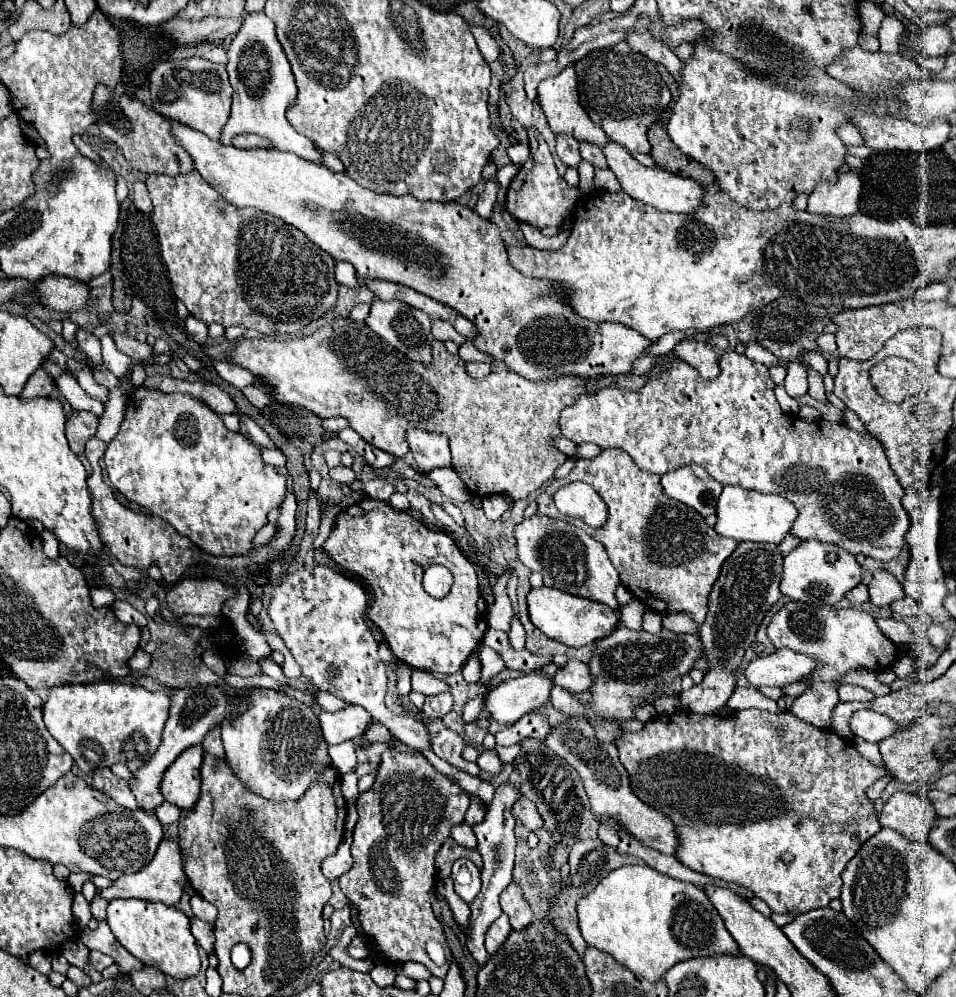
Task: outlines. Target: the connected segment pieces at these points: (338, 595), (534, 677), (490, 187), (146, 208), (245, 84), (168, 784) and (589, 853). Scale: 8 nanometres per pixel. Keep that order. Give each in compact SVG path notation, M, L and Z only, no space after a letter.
M315 565L295 569L273 587L269 617L285 641L285 647L301 667L301 673L315 689L365 707L375 721L385 725L405 745L421 751L429 749L431 737L421 721L393 713L385 707L387 675L385 665L377 655L379 643L365 623L367 607L369 595L355 579L335 573L325 565Z
M539 673L505 679L483 695L483 709L501 725L511 725L519 717L539 709L551 693L551 681Z
M497 179L493 181L487 181L485 183L485 191L479 195L477 203L475 203L475 213L481 217L481 219L489 219L491 211L493 211L493 203L495 203L495 197L497 197Z
M137 181L133 185L133 203L135 203L135 207L139 211L143 211L147 215L153 211L153 205L151 205L151 199L149 199L149 193L147 193L147 187L141 181Z
M265 13L247 15L239 33L235 35L233 43L227 51L229 63L229 81L233 85L233 107L227 127L223 127L221 143L229 145L233 135L237 133L255 133L261 137L271 139L275 149L291 151L303 159L321 163L321 153L315 149L313 141L299 135L285 117L285 111L293 105L297 85L291 73L291 65L283 53L281 43L275 37L275 23Z
M201 745L185 749L171 763L159 785L165 801L177 805L179 809L191 809L195 805L201 787L201 763L203 763Z
M593 839L593 841L577 841L571 849L571 855L569 855L569 867L571 867L571 873L567 879L561 879L561 883L555 883L549 893L547 893L547 903L549 903L549 913L545 917L545 921L549 921L559 933L563 933L567 937L567 941L571 941L571 947L579 953L579 957L583 957L585 949L587 949L587 943L583 941L581 933L579 933L579 925L577 925L577 901L589 893L591 889L595 889L595 885L613 869L617 867L623 867L627 863L643 863L639 861L637 857L627 857L627 855L619 855L615 853L615 849L611 849L609 845L601 845L599 839Z

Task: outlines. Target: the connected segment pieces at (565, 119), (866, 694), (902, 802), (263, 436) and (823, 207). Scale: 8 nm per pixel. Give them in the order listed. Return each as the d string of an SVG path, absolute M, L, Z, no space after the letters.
M569 65L563 73L559 73L557 77L551 77L551 79L545 79L539 83L537 87L537 101L547 117L547 123L551 127L551 131L555 135L571 135L575 137L577 141L587 141L587 143L593 143L593 145L607 145L609 143L609 137L599 129L595 127L585 109L579 105L579 97L577 97L577 79L575 79L575 71L573 71L573 65Z
M841 685L839 687L839 699L841 701L869 701L873 697L871 691L857 687L857 685Z
M897 791L883 805L879 823L883 827L897 831L899 835L903 835L909 841L927 843L929 829L935 819L937 819L935 809L927 799L923 799L915 793Z
M243 415L243 423L245 423L245 427L247 427L247 431L249 431L249 437L253 439L253 443L257 443L257 445L261 445L261 447L267 447L267 449L277 449L277 445L269 439L269 435L267 435L253 419L249 419L249 417Z
M839 173L835 183L821 181L817 189L809 195L809 213L815 215L833 215L833 217L849 217L859 211L861 197L861 175L857 173Z

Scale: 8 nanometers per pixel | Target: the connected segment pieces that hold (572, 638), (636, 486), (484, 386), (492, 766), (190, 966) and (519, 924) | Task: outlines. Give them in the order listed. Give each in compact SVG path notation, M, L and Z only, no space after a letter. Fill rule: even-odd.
M551 587L531 589L527 593L527 611L529 611L531 623L541 633L545 633L549 639L565 643L569 647L589 645L597 639L611 635L613 629L617 627L617 613L613 609L609 609L607 605L583 599L583 597L575 597L575 595L569 595L559 589L551 589Z
M603 449L593 459L577 459L573 471L565 479L555 479L549 483L545 491L537 495L537 515L547 515L553 519L569 519L573 525L587 531L591 537L595 537L599 543L605 545L607 555L613 563L613 567L619 573L621 583L649 609L657 613L689 613L691 619L701 625L701 621L707 615L707 597L709 591L719 577L719 569L723 561L735 551L737 541L719 537L713 527L709 527L699 513L695 513L691 507L683 505L681 501L675 501L663 493L663 487L659 483L659 475L639 469L633 459L621 451L621 449ZM571 481L587 481L595 487L595 491L601 495L601 499L609 507L609 521L601 529L591 529L583 521L575 521L573 517L561 515L553 503L553 493L559 489L559 485L567 485Z
M335 317L313 335L301 339L239 339L233 349L229 349L227 361L245 367L255 377L269 383L271 393L279 403L305 407L323 419L347 417L351 427L367 443L391 453L393 457L403 457L407 453L405 431L411 427L447 435L453 455L453 469L459 473L467 489L479 497L505 493L513 501L535 493L547 479L553 479L555 469L565 463L565 453L551 445L551 441L561 435L559 415L565 407L575 403L577 395L587 393L583 389L587 379L563 375L549 381L527 381L497 359L493 359L493 371L487 379L471 379L467 375L465 361L461 361L459 355L447 353L441 341L433 341L433 363L427 367L407 359L377 333L367 329L365 323L355 323L349 317Z
M483 751L481 755L479 755L479 759L477 759L477 765L485 771L485 773L489 773L491 777L497 777L499 773L501 773L501 761L499 761L499 757L497 757L497 753L495 751Z
M113 899L107 907L107 923L117 941L145 965L175 979L189 979L199 973L201 959L189 931L189 917L179 909L141 899Z
M511 883L501 893L501 909L509 917L511 927L515 931L519 931L519 929L523 929L523 927L527 927L531 923L531 917L533 917L531 907L529 907L529 903L525 901L521 889L515 883Z

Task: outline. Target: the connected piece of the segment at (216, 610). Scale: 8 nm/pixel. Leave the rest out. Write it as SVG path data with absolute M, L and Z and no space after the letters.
M183 579L167 591L167 605L175 615L221 615L225 599L235 593L213 579Z

